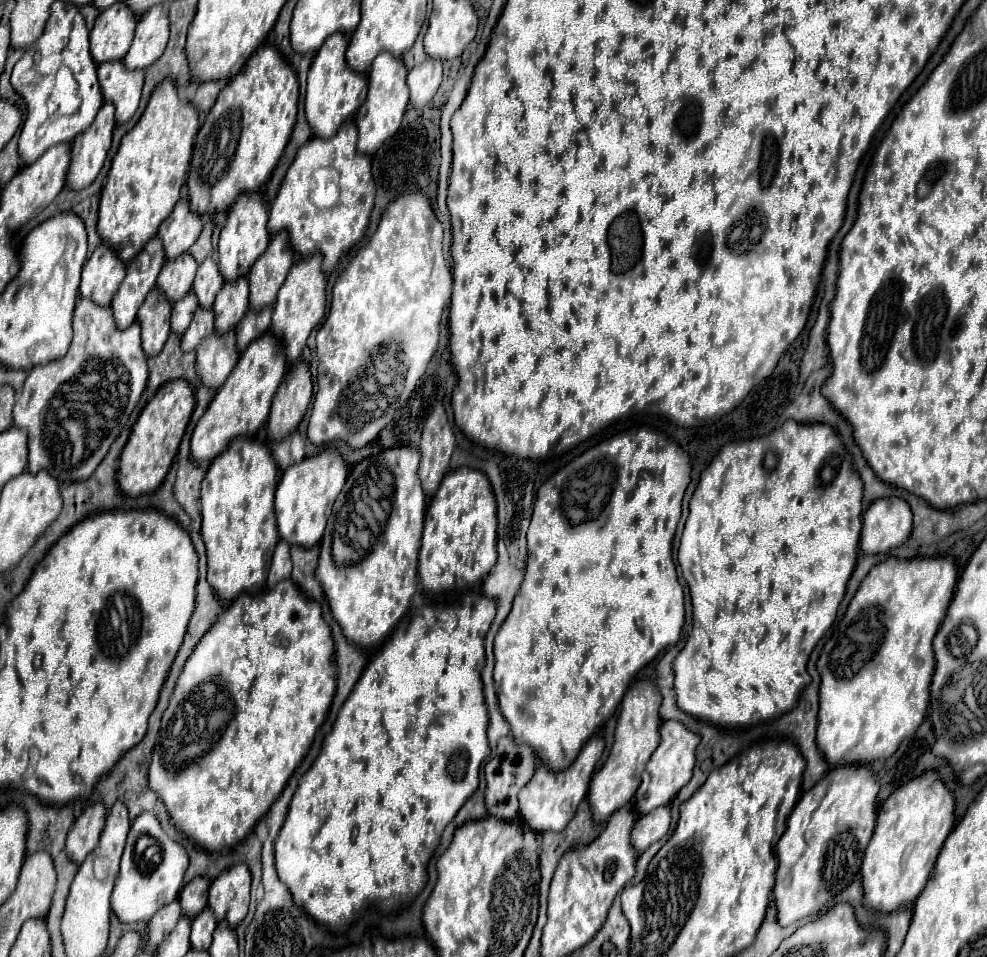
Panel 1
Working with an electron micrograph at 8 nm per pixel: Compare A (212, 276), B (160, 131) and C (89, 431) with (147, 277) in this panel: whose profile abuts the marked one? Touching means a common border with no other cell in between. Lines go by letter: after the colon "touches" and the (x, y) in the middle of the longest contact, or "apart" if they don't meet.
A: apart
B: touches (142, 248)
C: touches (116, 324)

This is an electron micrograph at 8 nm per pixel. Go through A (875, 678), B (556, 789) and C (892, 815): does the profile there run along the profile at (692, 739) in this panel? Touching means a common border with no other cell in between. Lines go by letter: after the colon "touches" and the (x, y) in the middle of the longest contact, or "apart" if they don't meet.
A: apart
B: apart
C: apart

